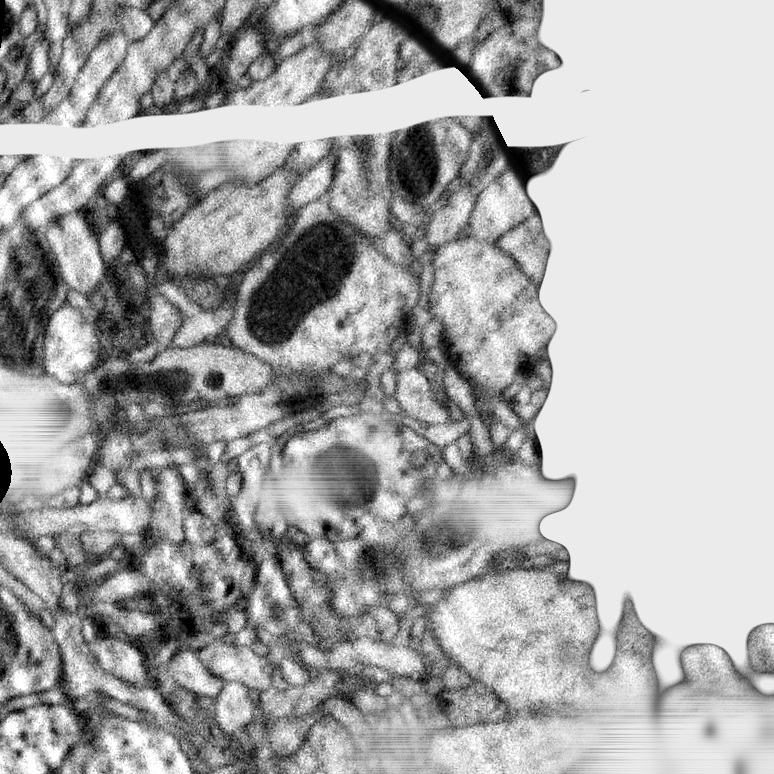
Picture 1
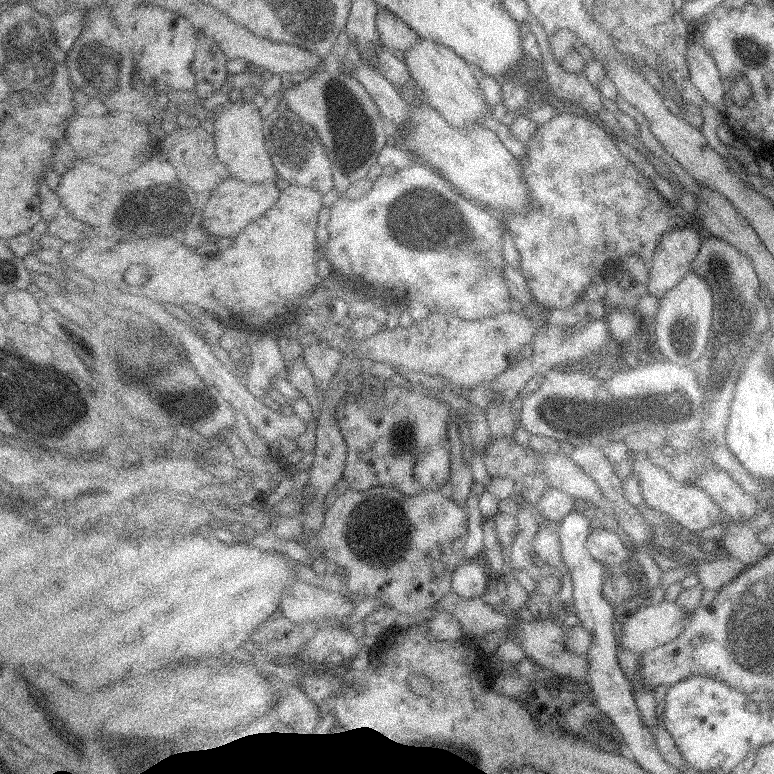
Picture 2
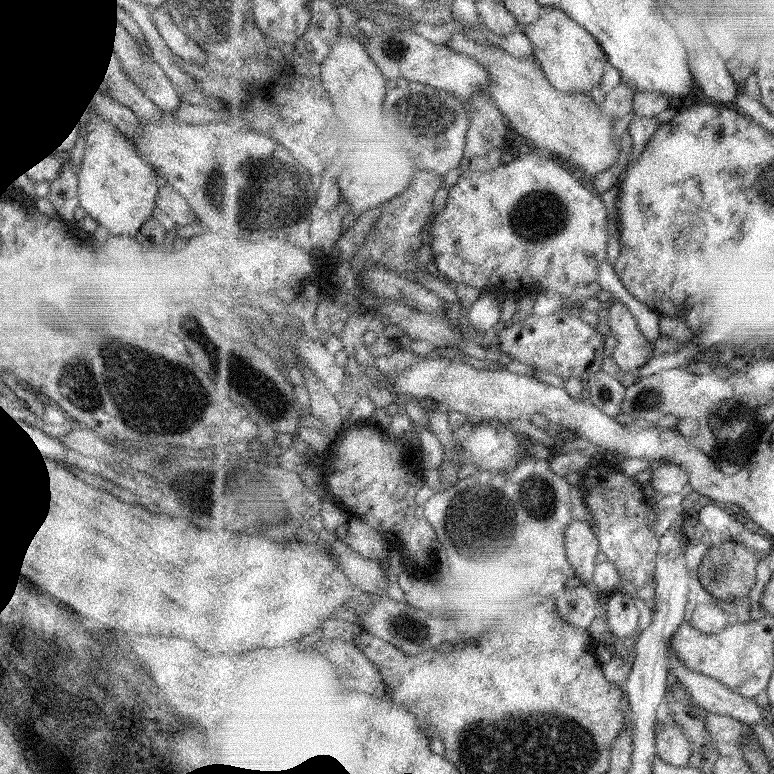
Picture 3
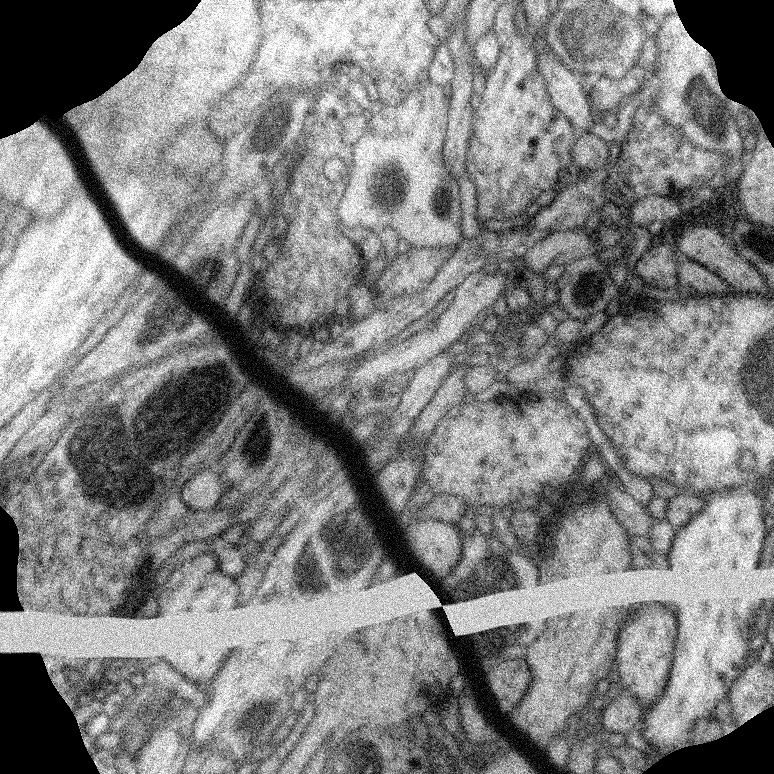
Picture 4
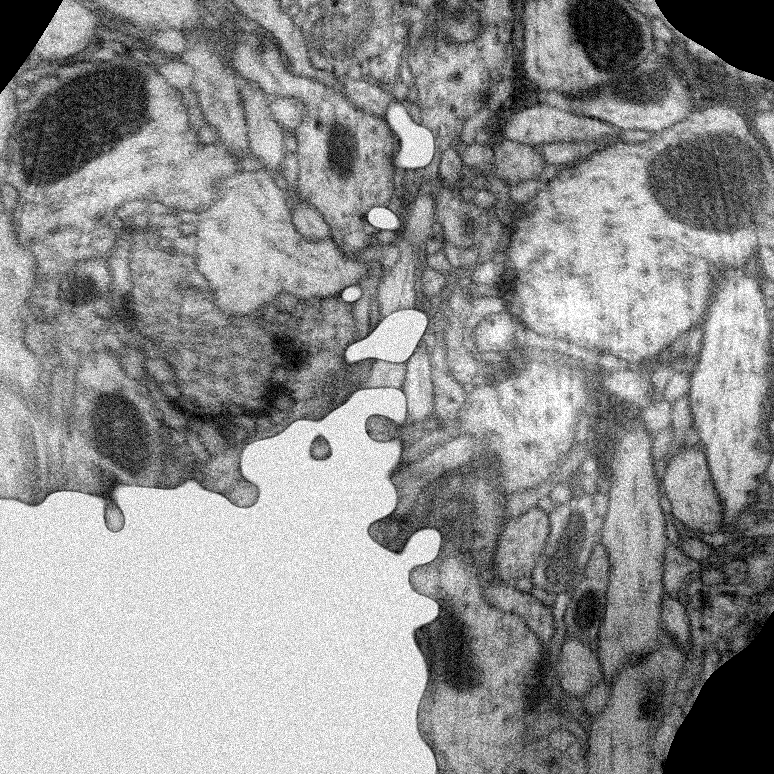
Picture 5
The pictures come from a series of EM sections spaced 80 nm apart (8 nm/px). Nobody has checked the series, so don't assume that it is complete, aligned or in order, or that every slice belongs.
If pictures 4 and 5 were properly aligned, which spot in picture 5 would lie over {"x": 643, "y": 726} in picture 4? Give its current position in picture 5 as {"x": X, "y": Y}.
{"x": 712, "y": 541}

